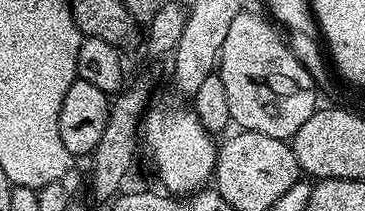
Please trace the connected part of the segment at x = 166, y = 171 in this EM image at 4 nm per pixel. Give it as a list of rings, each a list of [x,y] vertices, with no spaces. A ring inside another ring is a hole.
[[[152,104],[141,122],[141,145],[151,156],[151,165],[164,190],[171,195],[199,192],[212,180],[217,141],[197,119],[194,108],[183,105]]]

